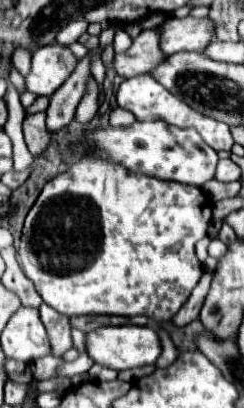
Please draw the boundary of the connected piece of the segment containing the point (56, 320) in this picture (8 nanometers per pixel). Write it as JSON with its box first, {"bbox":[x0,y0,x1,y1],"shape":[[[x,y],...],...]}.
{"bbox":[40,304,72,358],"shape":[[[48,304],[40,306],[40,318],[42,318],[46,332],[48,332],[48,338],[50,338],[52,356],[60,358],[68,348],[72,348],[70,320],[66,316],[62,316],[60,312],[56,312],[54,308],[50,308]]]}

